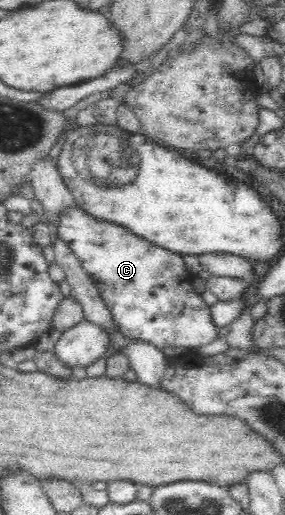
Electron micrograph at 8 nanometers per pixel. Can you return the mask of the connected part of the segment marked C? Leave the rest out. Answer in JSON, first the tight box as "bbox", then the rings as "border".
{"bbox":[58,205,217,351],"border":[[[77,205],[58,215],[58,238],[79,258],[127,340],[147,342],[159,351],[168,347],[196,350],[217,340],[211,305],[203,301],[194,284],[186,282],[189,272],[184,255],[153,245],[125,226],[93,218]]]}

